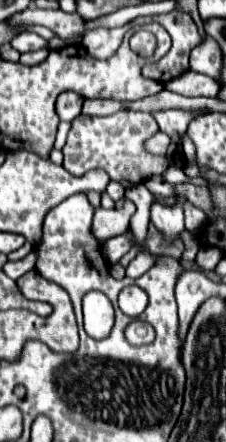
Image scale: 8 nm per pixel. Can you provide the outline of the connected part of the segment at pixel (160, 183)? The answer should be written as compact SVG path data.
M150 178L146 180L146 188L154 194L160 194L164 198L170 198L172 196L172 186L168 182L164 182L162 178Z

